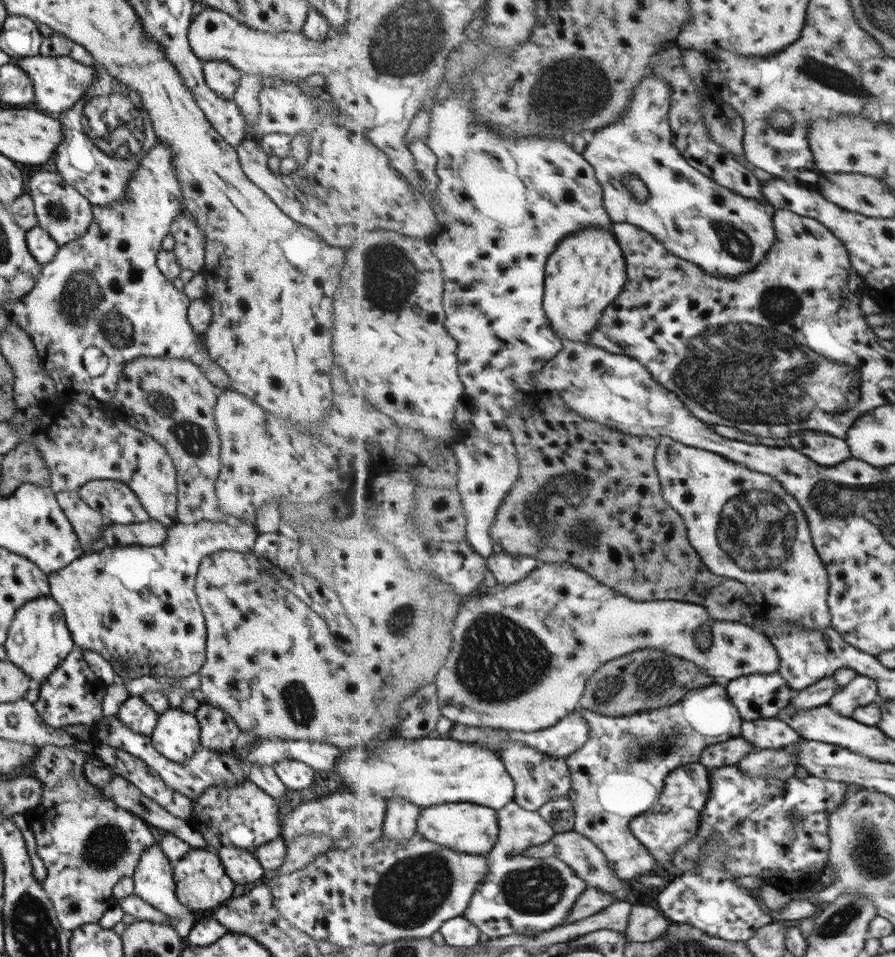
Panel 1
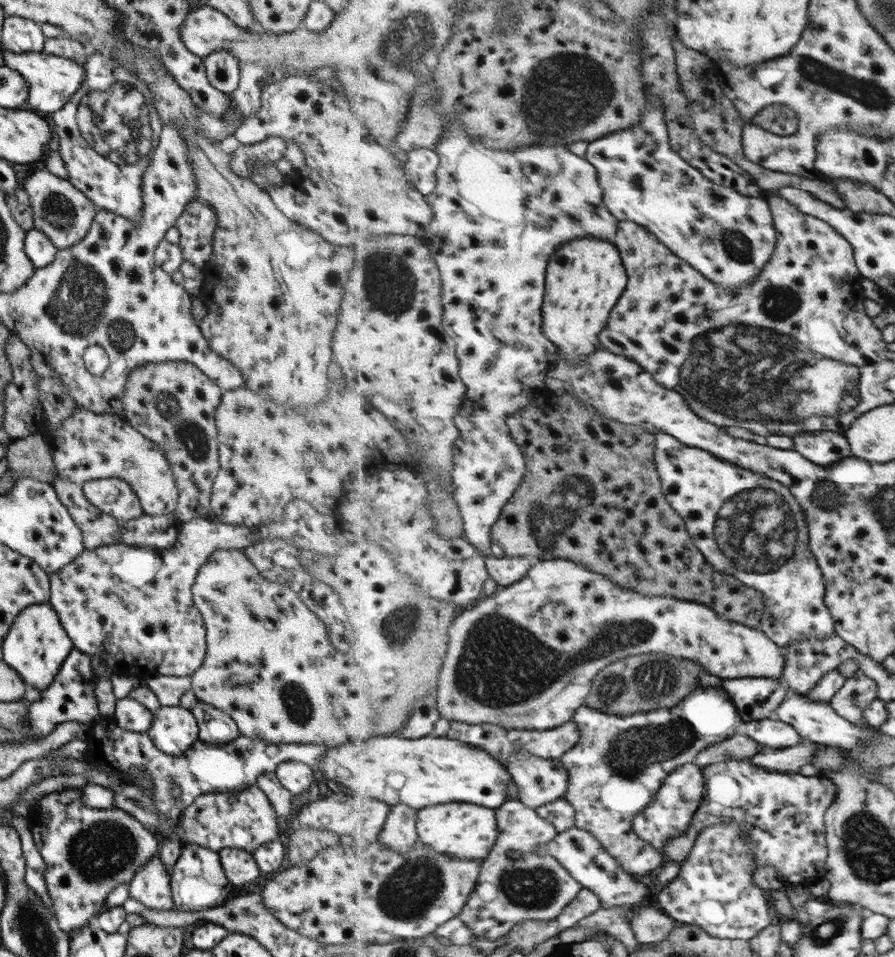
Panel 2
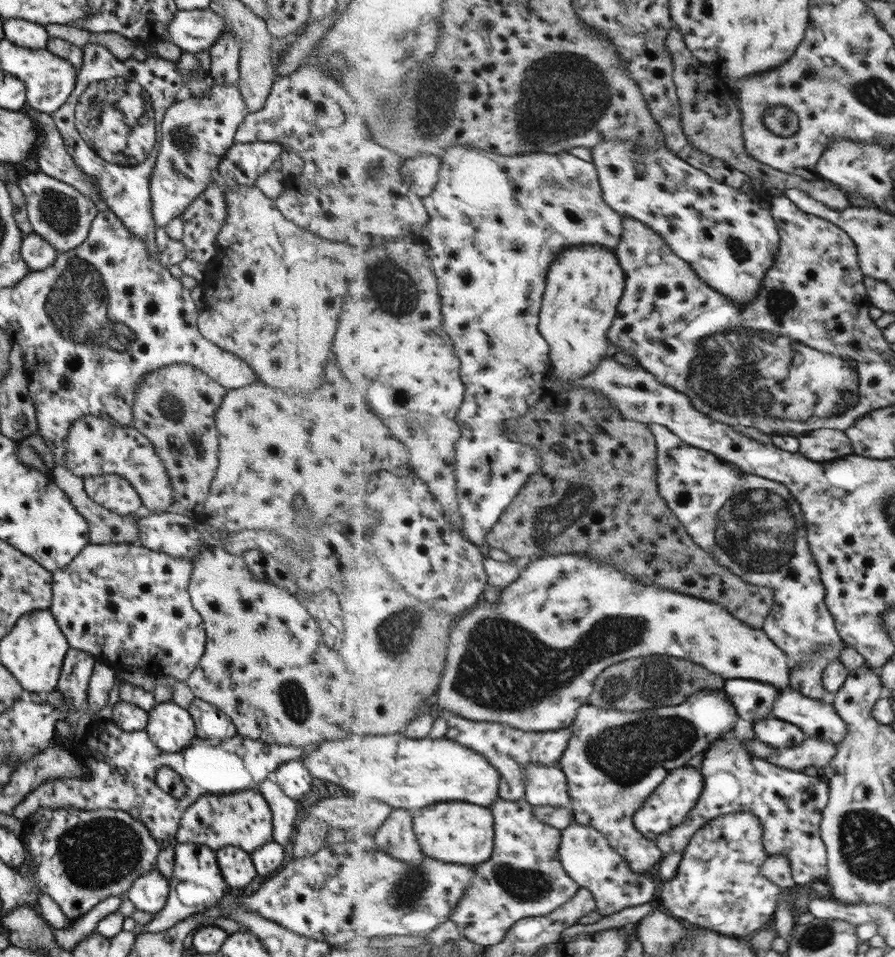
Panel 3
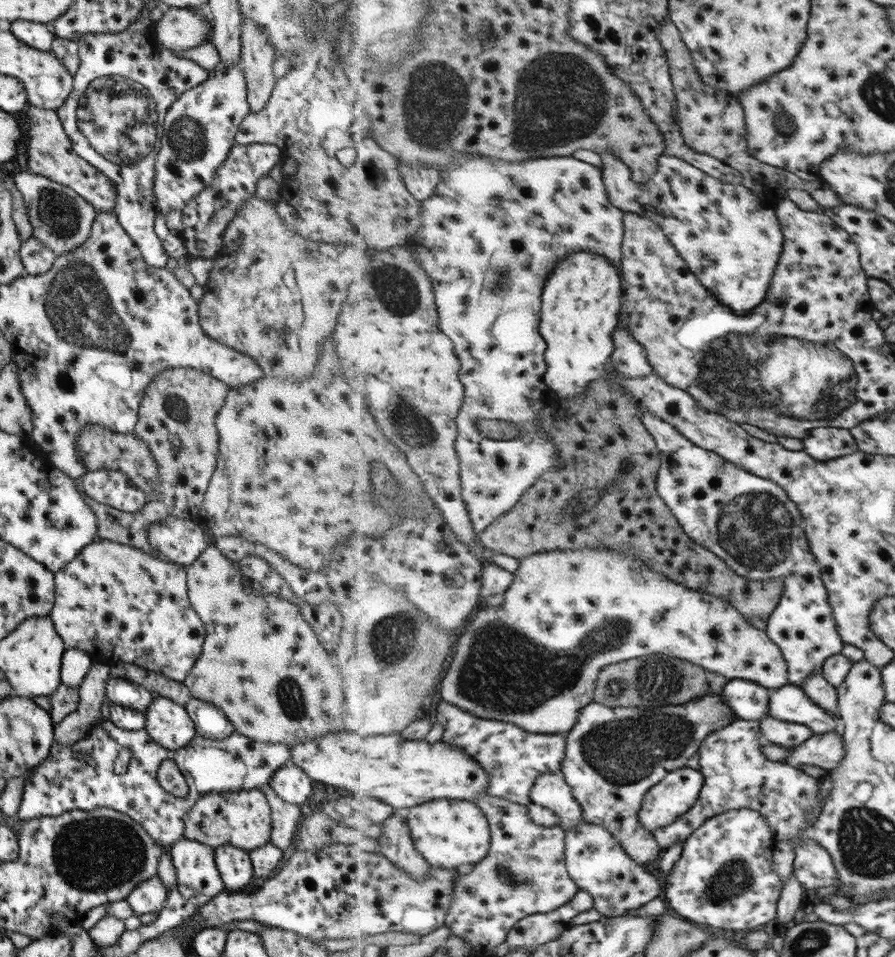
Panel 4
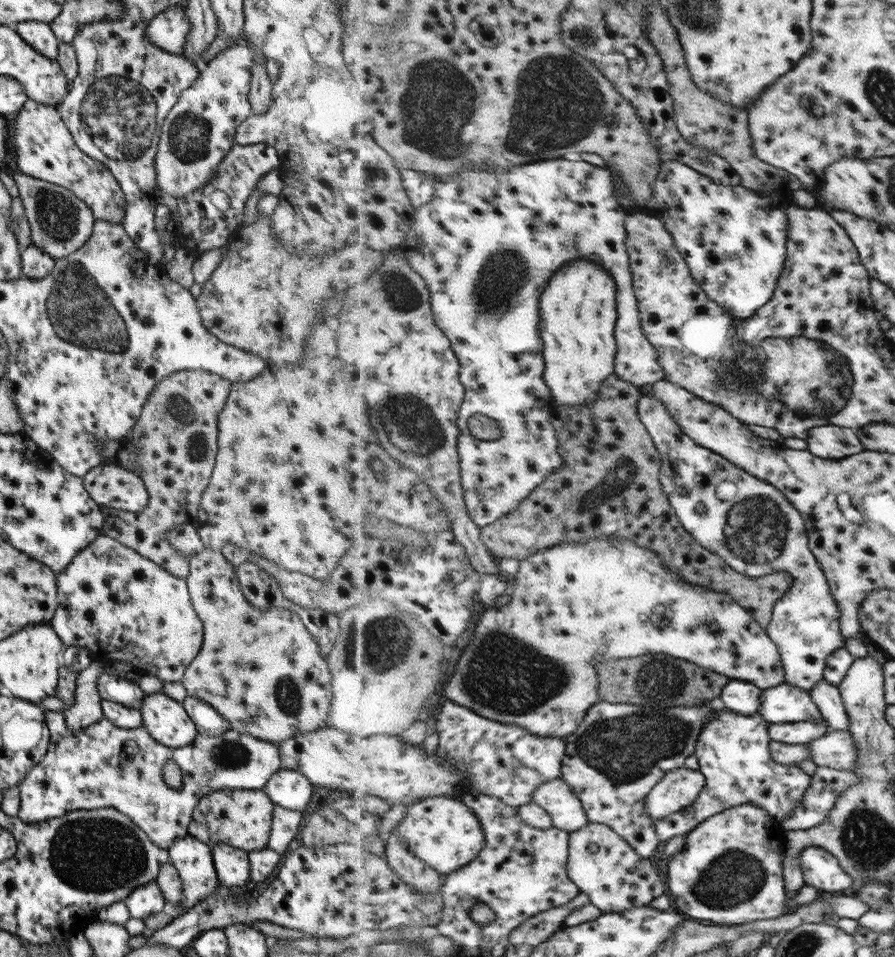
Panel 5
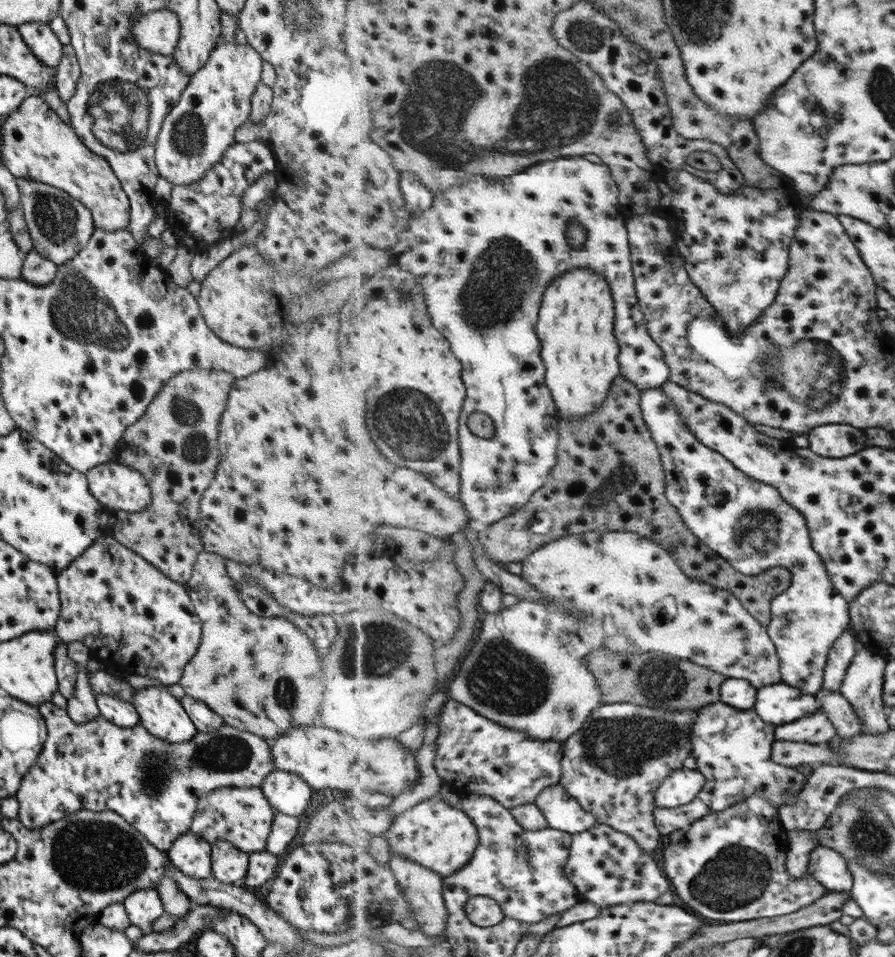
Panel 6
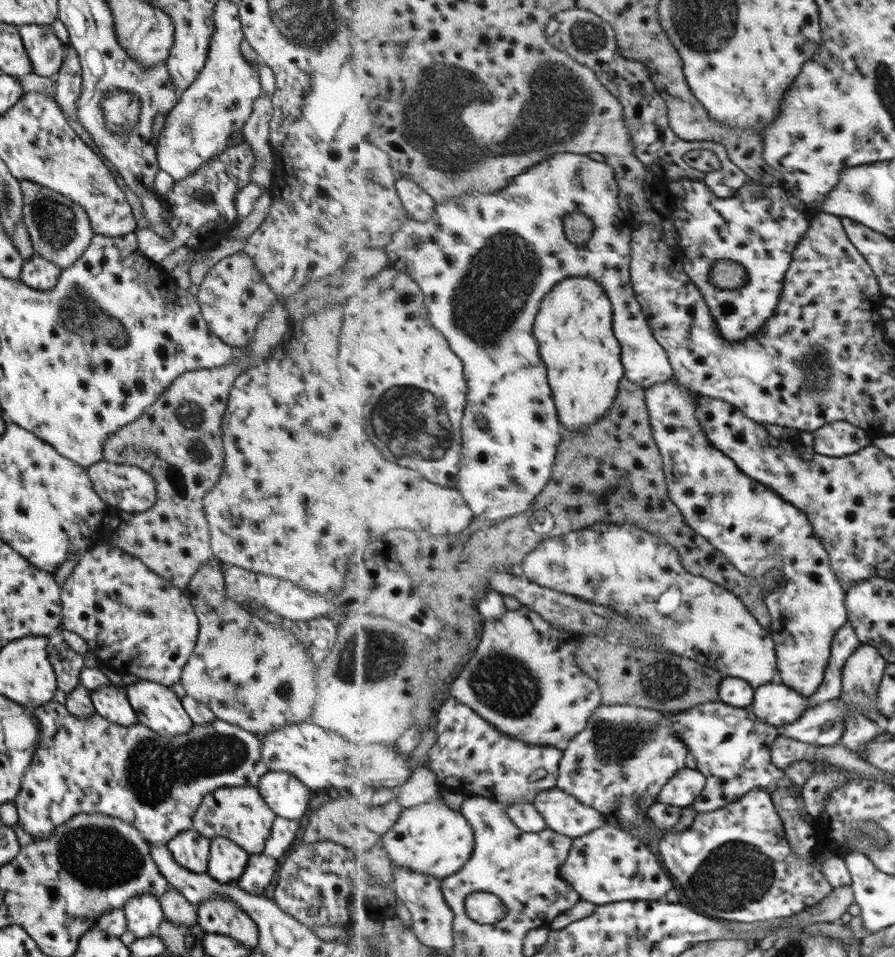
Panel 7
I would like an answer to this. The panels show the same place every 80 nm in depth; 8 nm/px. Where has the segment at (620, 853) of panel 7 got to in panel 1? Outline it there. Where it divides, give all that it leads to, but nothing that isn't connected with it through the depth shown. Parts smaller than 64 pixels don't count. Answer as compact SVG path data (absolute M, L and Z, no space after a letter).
M569 831L563 833L556 833L553 839L541 846L533 846L527 850L527 856L533 858L544 858L549 856L558 856L559 859L564 860L571 868L574 868L578 875L587 881L588 886L598 888L601 892L613 895L616 902L627 900L631 886L627 884L627 880L619 878L615 871L608 864L608 860L604 852L593 840L589 840L583 833Z

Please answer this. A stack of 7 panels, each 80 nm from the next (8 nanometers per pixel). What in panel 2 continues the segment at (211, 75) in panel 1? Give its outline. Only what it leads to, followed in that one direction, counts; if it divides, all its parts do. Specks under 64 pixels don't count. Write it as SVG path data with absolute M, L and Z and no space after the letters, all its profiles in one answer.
M222 48L201 58L209 84L219 92L230 94L238 85L238 60Z

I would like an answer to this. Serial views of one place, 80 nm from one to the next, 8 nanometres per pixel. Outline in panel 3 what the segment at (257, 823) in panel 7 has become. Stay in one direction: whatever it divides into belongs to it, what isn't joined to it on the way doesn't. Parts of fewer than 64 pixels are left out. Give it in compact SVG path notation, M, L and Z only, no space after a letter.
M256 788L228 794L207 793L197 797L181 813L174 838L178 843L202 844L214 851L223 846L234 846L250 853L272 840L272 814Z

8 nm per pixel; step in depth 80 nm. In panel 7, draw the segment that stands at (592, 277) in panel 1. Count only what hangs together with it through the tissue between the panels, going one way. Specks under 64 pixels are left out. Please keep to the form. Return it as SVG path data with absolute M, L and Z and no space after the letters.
M569 277L561 281L543 300L535 336L543 344L543 360L549 368L549 384L554 394L563 428L585 434L592 424L608 414L618 395L626 368L622 361L622 344L614 333L614 306L606 288L592 277Z

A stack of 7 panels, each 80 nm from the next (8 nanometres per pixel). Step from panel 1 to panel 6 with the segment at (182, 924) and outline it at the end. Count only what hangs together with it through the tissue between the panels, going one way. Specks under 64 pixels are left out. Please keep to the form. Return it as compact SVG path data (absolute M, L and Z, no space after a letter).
M155 888L141 889L127 895L121 904L128 921L141 930L141 934L151 932L151 922L161 916L162 904Z

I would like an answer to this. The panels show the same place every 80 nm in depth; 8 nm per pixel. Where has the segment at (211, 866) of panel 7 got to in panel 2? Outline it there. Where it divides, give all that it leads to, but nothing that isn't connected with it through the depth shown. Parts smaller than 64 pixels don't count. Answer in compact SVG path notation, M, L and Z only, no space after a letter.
M222 848L216 852L225 878L233 886L241 886L253 882L260 870L252 857L252 853L239 848Z

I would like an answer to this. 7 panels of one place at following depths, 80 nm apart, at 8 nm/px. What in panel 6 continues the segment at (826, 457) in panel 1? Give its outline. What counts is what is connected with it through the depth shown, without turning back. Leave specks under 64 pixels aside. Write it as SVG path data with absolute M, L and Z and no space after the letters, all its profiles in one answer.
M826 424L807 434L809 448L823 457L847 457L868 448L865 432L851 424Z

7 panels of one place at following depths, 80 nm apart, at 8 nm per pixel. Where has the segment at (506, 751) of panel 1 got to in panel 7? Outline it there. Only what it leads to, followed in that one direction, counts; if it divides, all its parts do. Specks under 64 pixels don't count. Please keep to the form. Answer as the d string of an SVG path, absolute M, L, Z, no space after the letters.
M558 786L539 793L533 803L545 818L549 829L572 839L609 824L602 812L585 806L578 798Z

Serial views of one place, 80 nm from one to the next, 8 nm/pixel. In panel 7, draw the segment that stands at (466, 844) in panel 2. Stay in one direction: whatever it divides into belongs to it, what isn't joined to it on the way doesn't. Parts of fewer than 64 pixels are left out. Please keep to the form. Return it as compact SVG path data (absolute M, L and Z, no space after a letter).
M441 799L405 809L399 820L382 837L393 864L443 880L458 873L474 855L474 826L459 810L451 810Z

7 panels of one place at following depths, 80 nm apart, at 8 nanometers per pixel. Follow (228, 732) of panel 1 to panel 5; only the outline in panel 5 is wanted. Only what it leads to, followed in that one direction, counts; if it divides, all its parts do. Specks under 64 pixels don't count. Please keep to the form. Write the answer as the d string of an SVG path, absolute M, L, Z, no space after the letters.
M186 696L180 705L192 720L194 728L197 730L197 735L219 736L230 730L228 720L225 720L206 702L195 697Z

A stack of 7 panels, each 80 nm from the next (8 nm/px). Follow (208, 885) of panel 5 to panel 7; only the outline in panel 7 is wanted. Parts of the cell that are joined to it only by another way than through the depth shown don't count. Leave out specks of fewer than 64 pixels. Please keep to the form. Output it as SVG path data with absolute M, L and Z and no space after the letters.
M191 828L179 832L165 845L179 866L195 874L206 872L209 858L209 839Z

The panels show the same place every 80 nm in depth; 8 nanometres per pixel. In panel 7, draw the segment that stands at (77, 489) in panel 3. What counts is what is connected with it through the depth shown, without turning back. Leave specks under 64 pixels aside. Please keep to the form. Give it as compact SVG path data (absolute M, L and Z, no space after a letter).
M234 362L225 366L200 369L192 373L184 372L176 376L171 384L147 406L133 422L124 424L117 432L108 436L101 452L101 461L125 464L147 472L155 481L156 502L148 510L139 513L114 512L114 521L106 538L117 548L140 560L145 567L179 590L186 589L193 573L203 563L213 559L209 548L209 526L203 513L202 498L219 480L223 466L223 446L221 446L221 417L227 406L231 383L243 372Z

